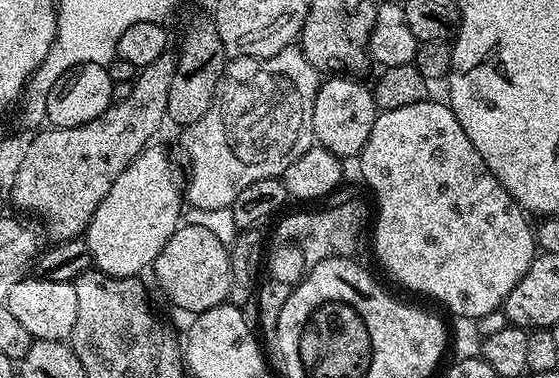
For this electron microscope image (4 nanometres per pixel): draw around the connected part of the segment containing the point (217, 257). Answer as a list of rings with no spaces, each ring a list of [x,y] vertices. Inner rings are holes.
[[[183,222],[168,237],[164,249],[155,257],[152,272],[158,278],[162,291],[178,307],[189,313],[207,311],[229,300],[232,269],[229,265],[230,248],[209,229],[199,223]]]

